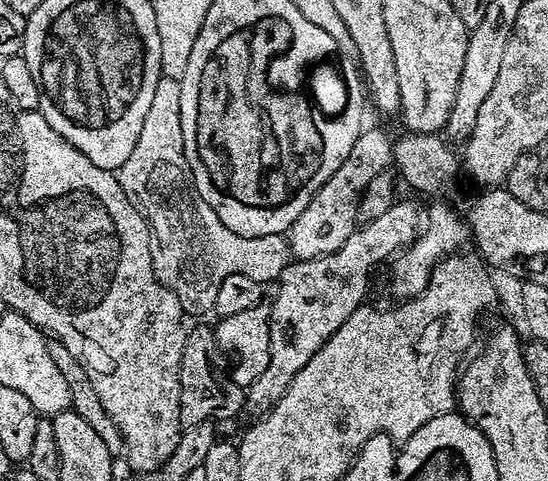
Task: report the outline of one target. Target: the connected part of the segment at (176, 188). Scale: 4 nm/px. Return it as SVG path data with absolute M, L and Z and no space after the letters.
M161 77L154 88L150 108L146 111L146 120L142 120L142 132L138 132L138 144L134 144L134 152L126 156L126 164L122 164L118 171L122 192L134 204L145 220L148 230L152 233L152 263L158 280L182 304L185 315L204 314L214 307L214 300L218 296L218 288L226 276L245 274L250 280L258 280L261 284L272 284L279 279L282 268L286 268L290 261L288 239L282 234L270 236L238 236L238 232L230 232L222 220L202 200L198 188L192 179L190 164L186 160L184 141L182 140L182 88L179 78Z

